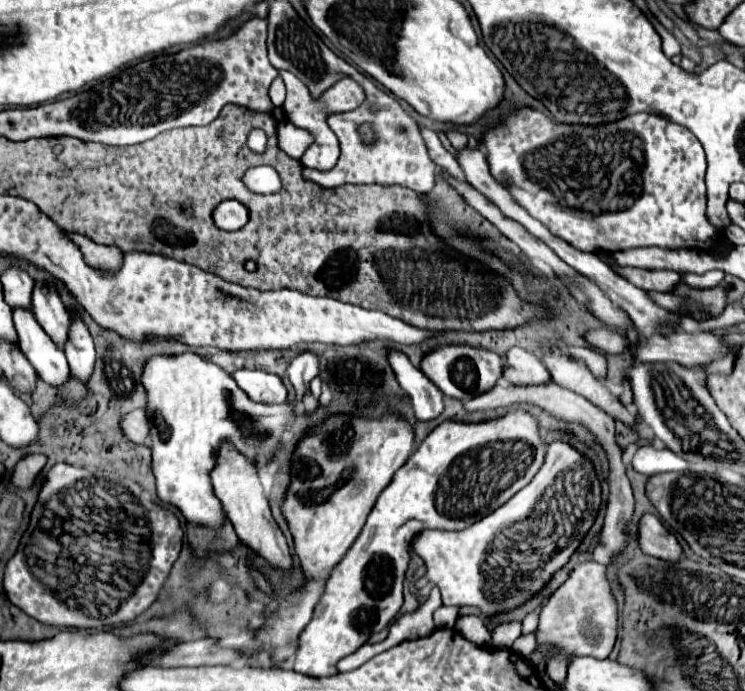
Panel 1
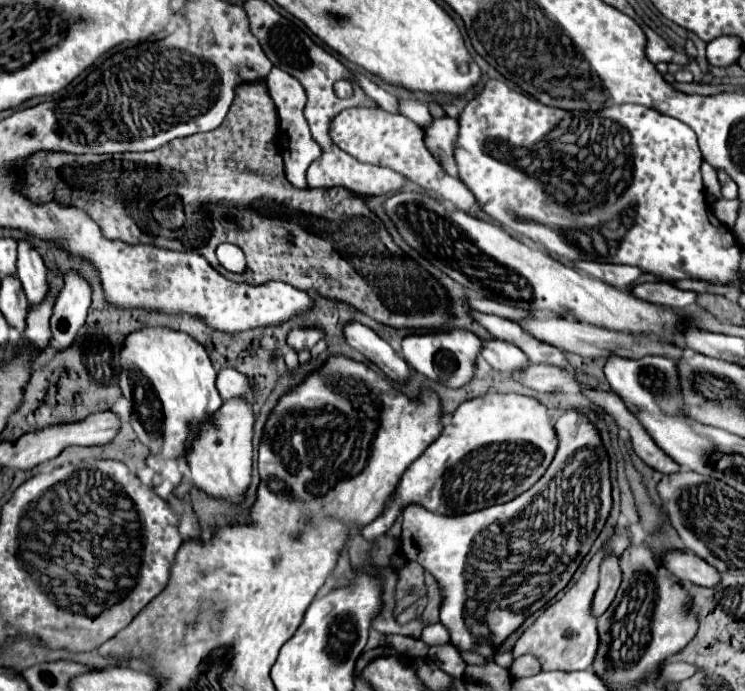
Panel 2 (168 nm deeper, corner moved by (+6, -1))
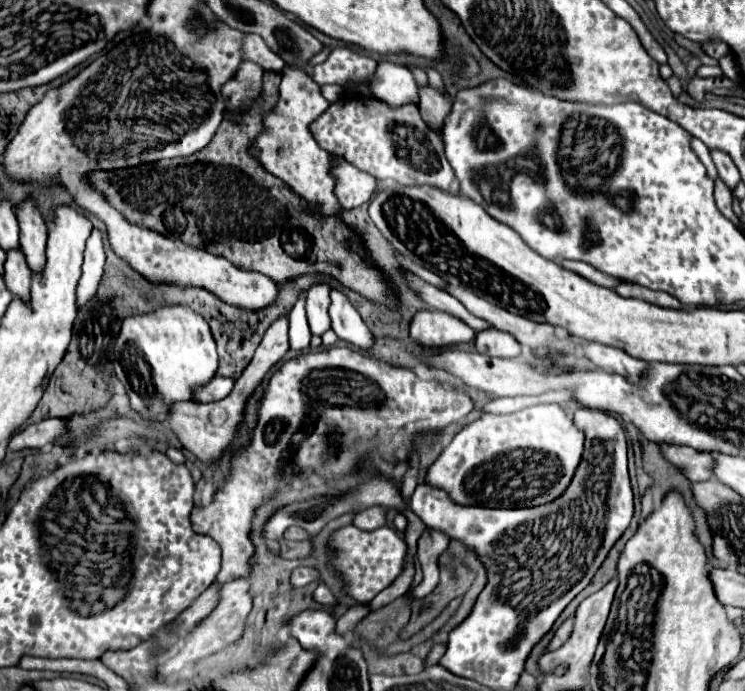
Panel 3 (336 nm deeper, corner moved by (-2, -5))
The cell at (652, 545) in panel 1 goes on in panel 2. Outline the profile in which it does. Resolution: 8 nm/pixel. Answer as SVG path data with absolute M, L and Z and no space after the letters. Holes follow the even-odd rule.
M679 549L667 551L663 557L663 567L679 581L689 581L703 587L715 587L715 583L719 583L719 573L703 559L687 551Z

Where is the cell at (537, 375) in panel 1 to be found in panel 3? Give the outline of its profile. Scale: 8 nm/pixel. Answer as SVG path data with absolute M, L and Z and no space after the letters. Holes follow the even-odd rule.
M495 327L483 329L475 335L475 349L483 355L491 357L517 357L521 355L519 343L513 335L507 335L505 331L499 331Z

